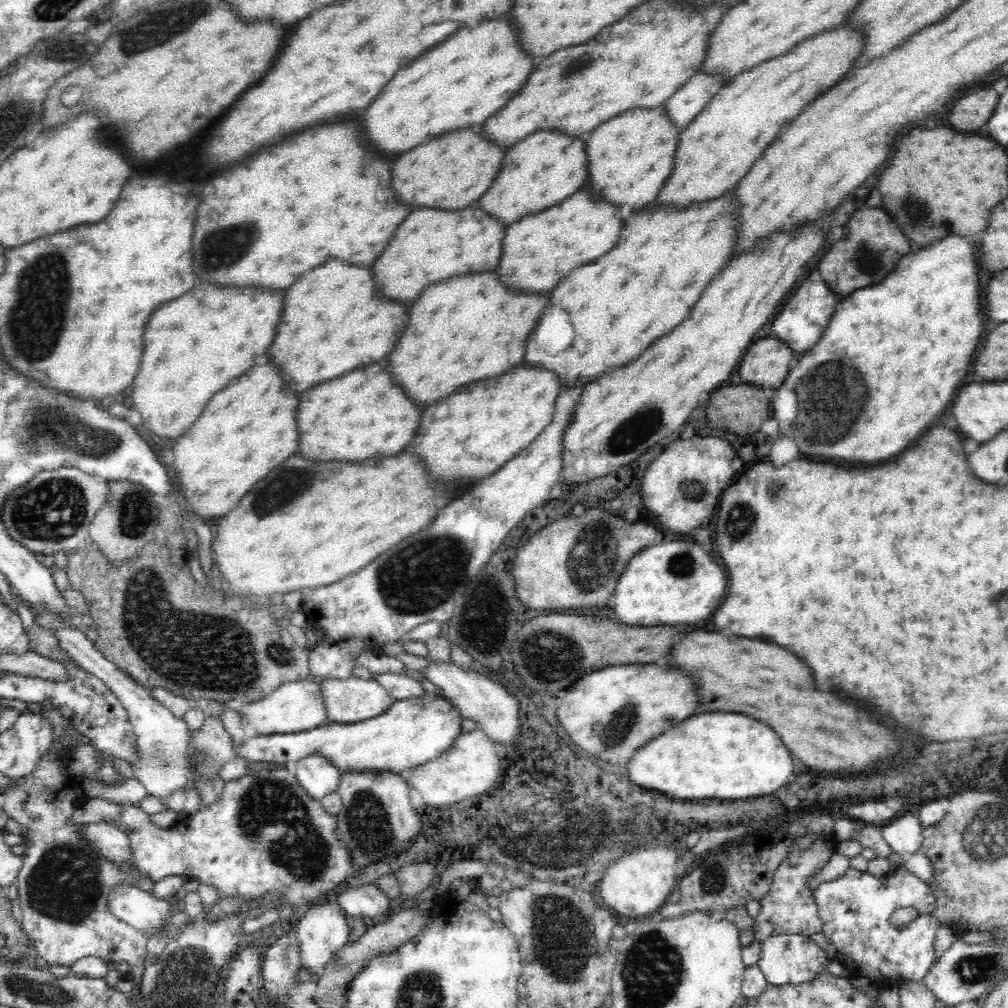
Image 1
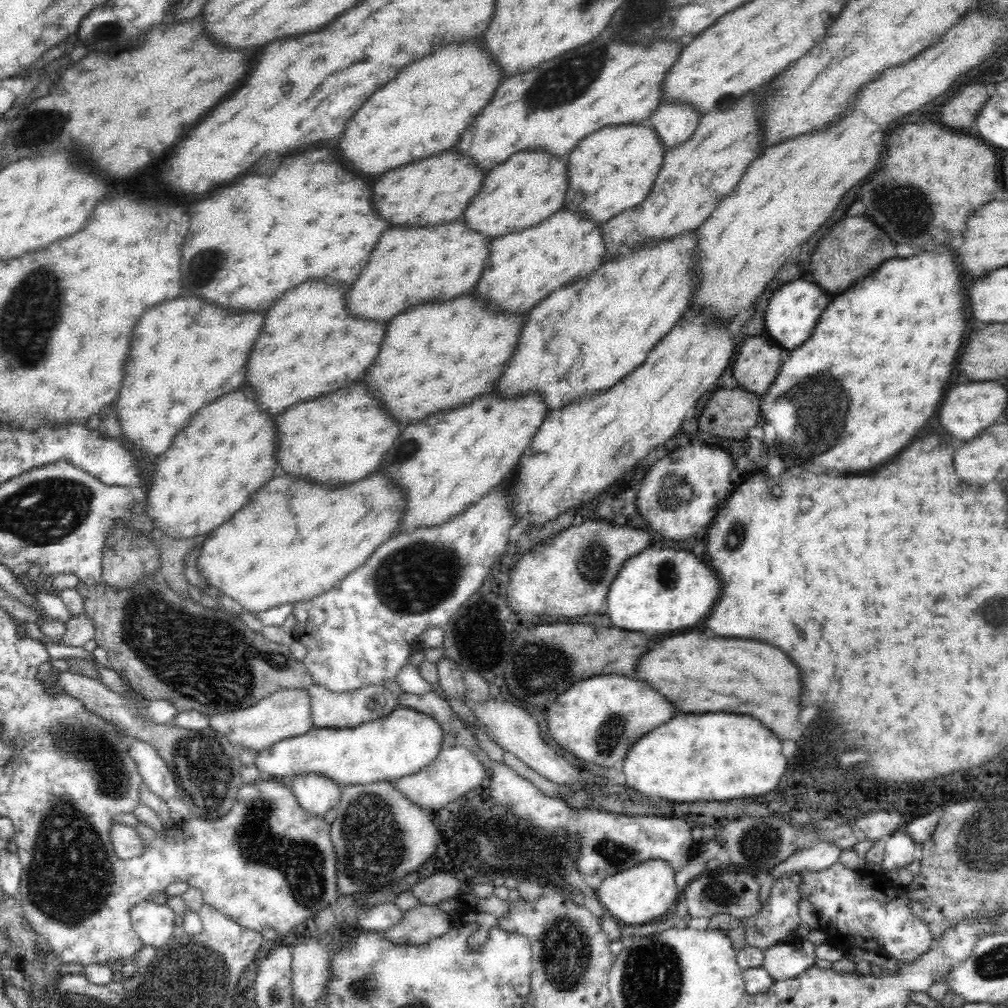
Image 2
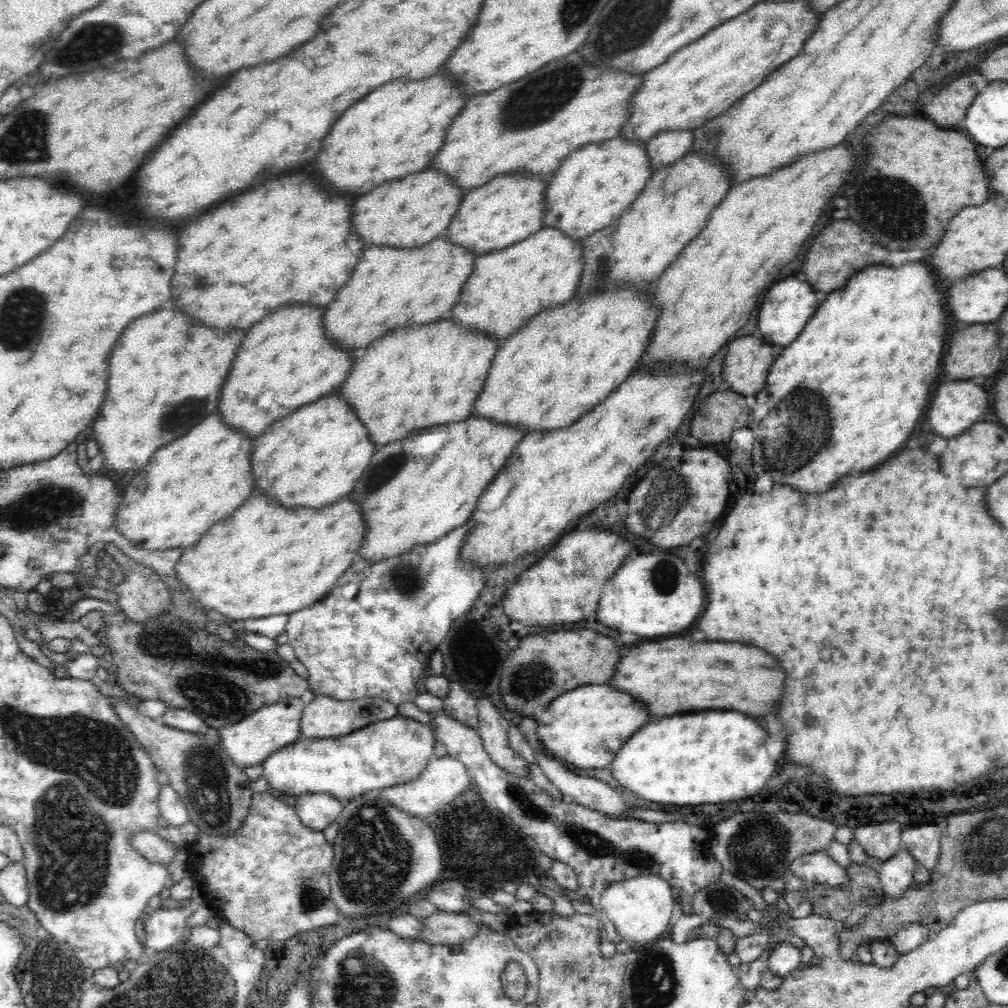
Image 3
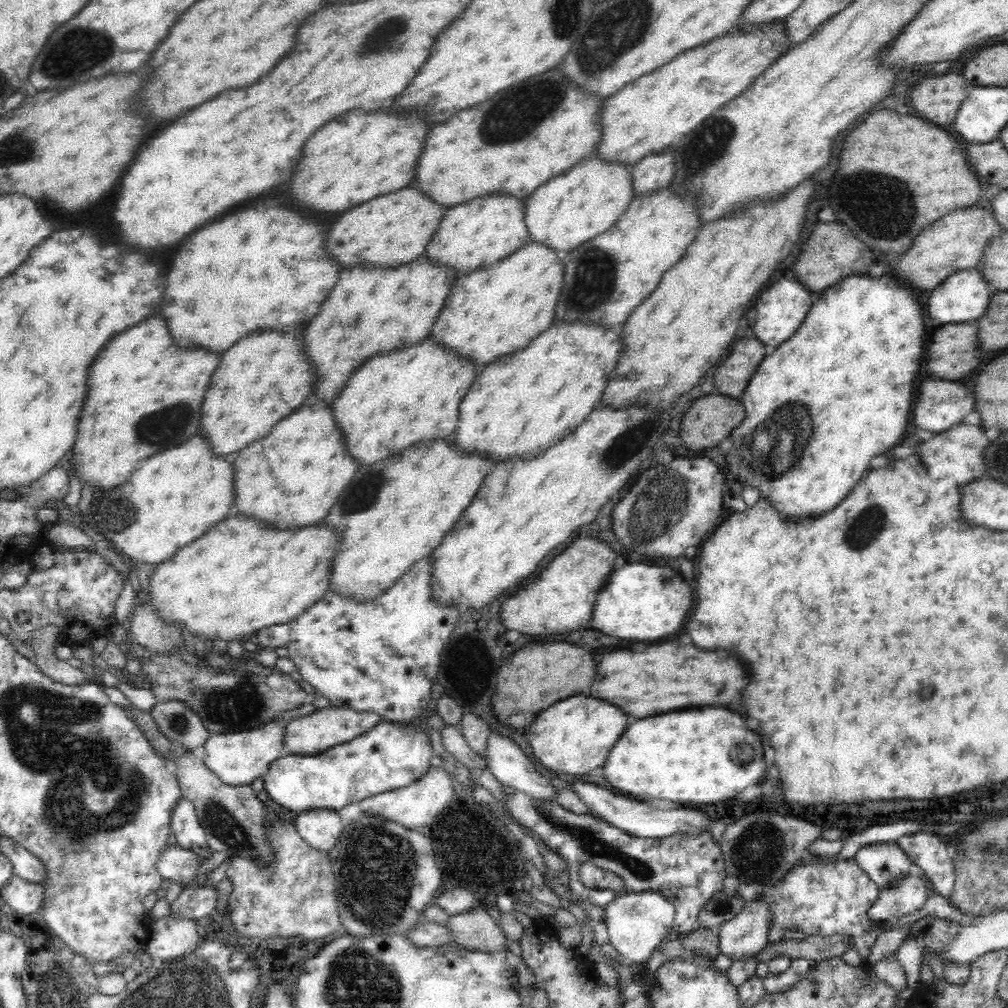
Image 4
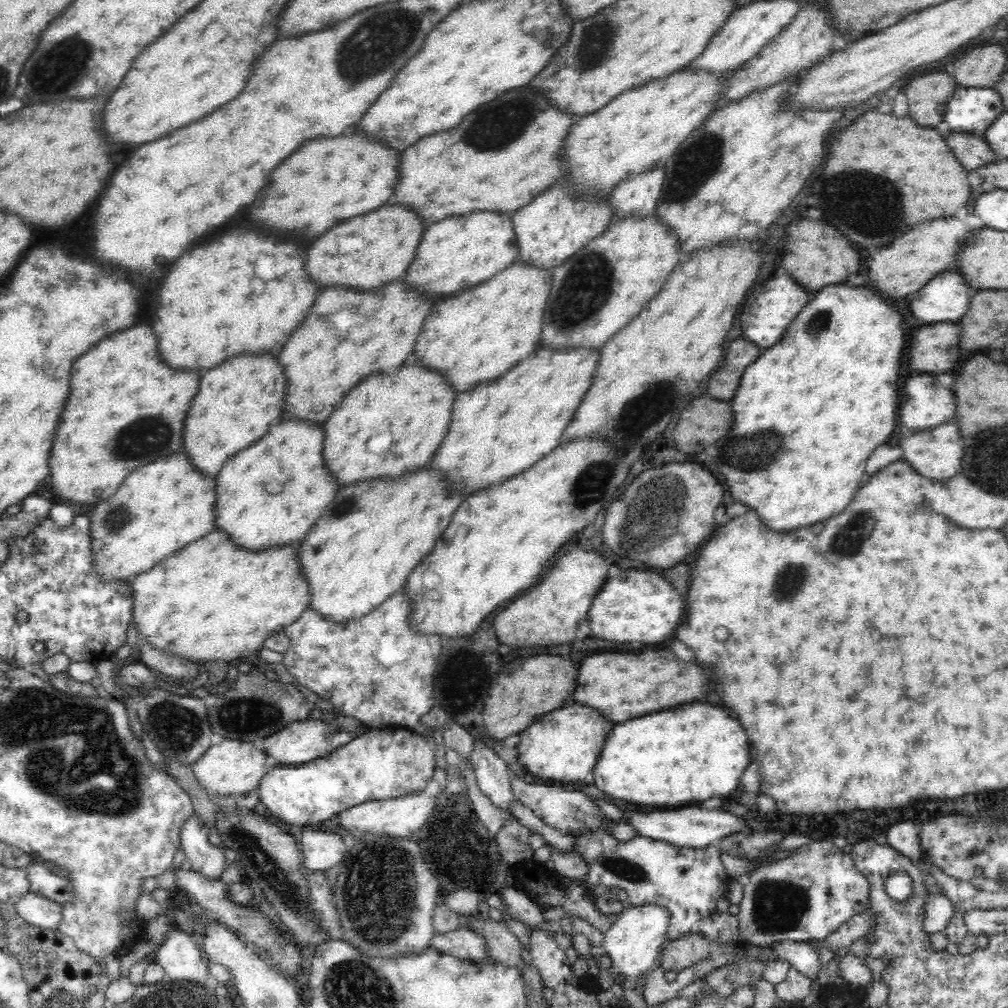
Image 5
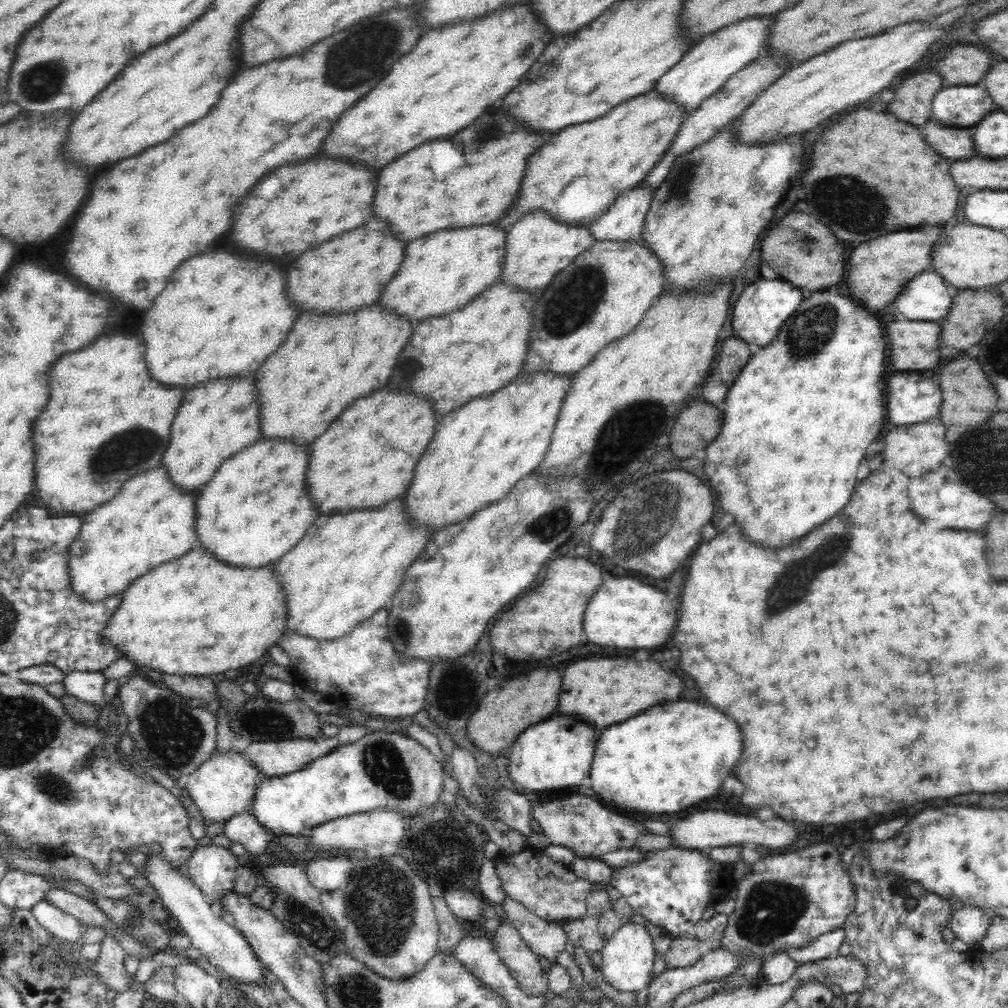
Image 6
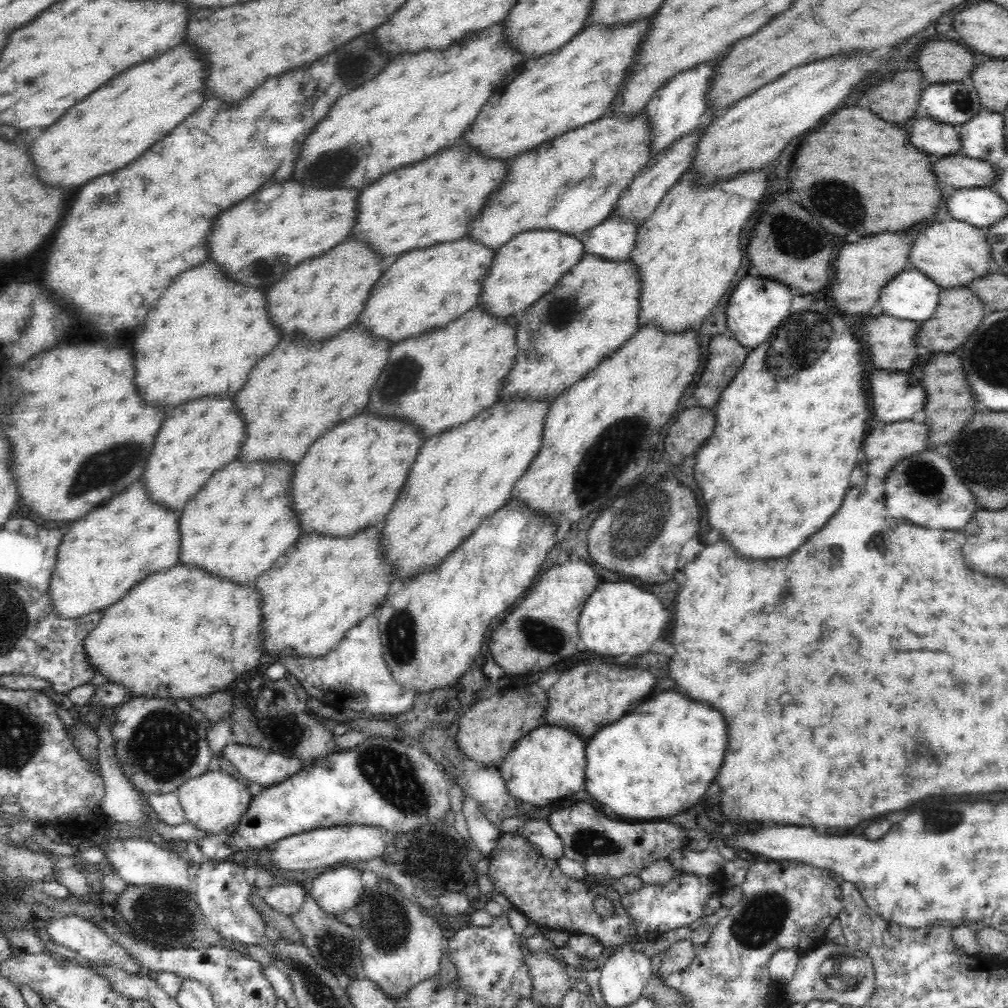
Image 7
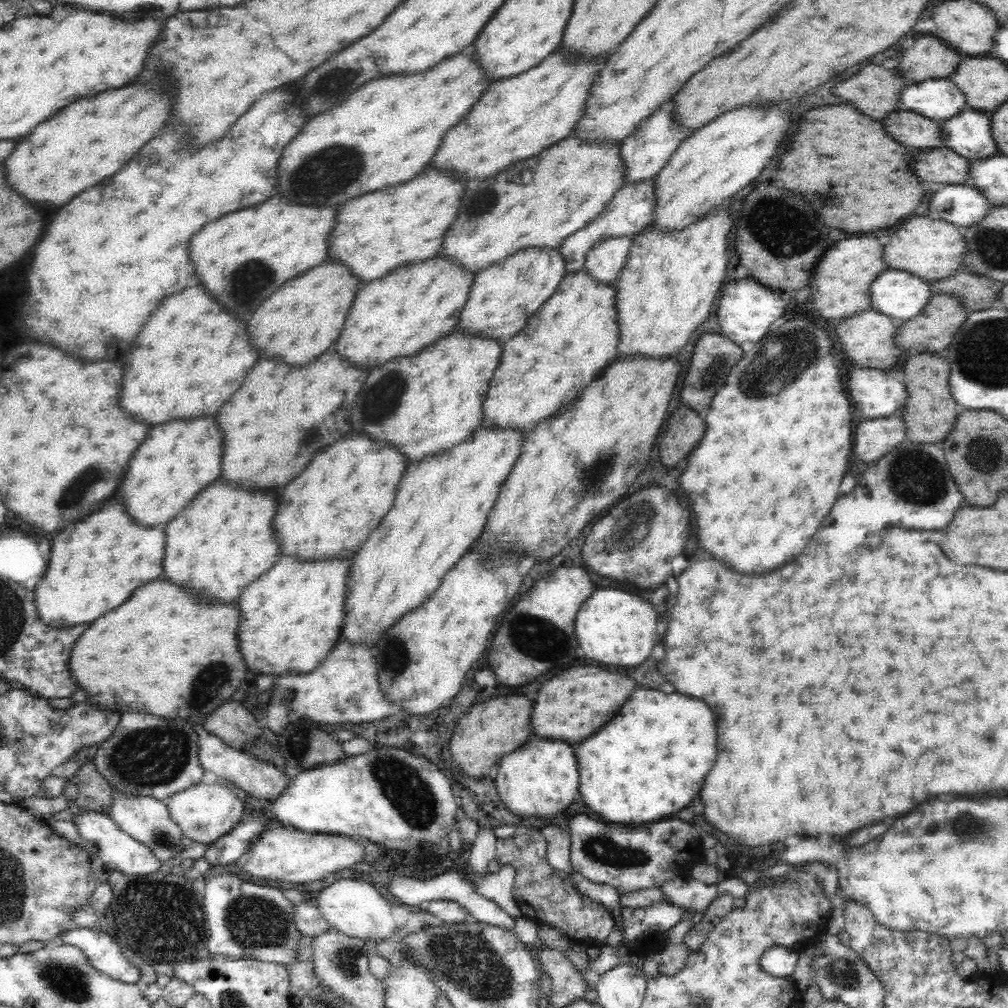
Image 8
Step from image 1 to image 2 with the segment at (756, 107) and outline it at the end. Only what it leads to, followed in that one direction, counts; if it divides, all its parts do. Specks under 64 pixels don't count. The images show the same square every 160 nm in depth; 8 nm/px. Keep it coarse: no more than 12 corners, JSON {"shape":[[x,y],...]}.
{"shape":[[754,96],[702,115],[606,256],[696,231],[763,142]]}

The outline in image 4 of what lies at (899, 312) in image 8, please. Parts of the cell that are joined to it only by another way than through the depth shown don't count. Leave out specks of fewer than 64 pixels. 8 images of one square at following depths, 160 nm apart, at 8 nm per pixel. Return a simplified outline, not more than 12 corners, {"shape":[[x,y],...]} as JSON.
{"shape":[[978,268],[955,272],[926,296],[938,322],[975,322],[993,292]]}

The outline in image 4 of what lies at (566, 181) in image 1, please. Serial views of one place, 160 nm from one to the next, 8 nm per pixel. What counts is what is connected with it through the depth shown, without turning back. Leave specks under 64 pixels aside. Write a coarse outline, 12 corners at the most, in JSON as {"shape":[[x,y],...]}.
{"shape":[[475,197],[446,212],[424,257],[457,276],[532,241],[525,201]]}

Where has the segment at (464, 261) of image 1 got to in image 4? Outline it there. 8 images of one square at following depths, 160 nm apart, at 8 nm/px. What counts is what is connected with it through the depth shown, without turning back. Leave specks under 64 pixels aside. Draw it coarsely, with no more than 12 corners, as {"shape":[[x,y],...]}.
{"shape":[[453,269],[344,270],[304,328],[334,402],[374,352],[428,336]]}

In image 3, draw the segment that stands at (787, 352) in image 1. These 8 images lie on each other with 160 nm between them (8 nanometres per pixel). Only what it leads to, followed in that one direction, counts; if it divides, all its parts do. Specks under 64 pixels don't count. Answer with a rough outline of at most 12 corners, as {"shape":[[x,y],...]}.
{"shape":[[742,336],[728,346],[724,387],[750,399],[777,350]]}

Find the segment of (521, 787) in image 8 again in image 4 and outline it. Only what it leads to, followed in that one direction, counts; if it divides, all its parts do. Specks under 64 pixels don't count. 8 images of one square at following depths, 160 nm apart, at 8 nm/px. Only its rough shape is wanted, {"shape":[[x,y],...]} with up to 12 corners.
{"shape":[[572,696],[529,722],[552,772],[599,771],[626,726],[616,706]]}

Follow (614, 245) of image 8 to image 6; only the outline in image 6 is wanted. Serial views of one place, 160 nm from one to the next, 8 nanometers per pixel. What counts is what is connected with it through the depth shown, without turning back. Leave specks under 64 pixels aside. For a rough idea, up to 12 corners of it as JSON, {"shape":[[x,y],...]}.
{"shape":[[622,193],[588,226],[594,242],[640,241],[653,193]]}

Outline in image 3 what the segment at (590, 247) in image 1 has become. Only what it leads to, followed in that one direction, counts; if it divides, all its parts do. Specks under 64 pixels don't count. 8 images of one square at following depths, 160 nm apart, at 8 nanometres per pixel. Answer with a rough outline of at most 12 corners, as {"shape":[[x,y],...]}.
{"shape":[[546,226],[478,255],[450,316],[504,340],[572,298],[584,244]]}

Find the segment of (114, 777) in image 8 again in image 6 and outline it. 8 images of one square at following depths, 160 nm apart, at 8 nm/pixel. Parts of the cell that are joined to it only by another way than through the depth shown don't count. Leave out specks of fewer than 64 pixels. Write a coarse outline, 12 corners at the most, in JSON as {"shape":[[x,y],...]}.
{"shape":[[140,676],[116,695],[142,761],[175,781],[215,753],[218,720]]}

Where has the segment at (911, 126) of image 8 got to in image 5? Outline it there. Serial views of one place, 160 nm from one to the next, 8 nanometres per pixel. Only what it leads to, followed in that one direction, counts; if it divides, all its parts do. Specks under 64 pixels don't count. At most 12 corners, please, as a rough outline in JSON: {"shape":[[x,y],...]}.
{"shape":[[947,130],[944,140],[968,171],[996,159],[981,136]]}

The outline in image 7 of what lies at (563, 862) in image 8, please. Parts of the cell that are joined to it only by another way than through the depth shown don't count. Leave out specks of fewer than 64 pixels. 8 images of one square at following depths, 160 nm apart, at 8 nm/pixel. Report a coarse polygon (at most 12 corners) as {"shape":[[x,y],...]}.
{"shape":[[530,819],[518,831],[557,862],[562,840],[545,821]]}

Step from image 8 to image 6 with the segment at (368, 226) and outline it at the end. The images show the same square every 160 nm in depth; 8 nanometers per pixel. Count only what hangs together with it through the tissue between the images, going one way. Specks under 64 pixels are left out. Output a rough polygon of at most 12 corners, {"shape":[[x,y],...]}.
{"shape":[[490,108],[466,166],[432,176],[430,144],[380,170],[374,216],[406,242],[490,225],[544,144]]}

